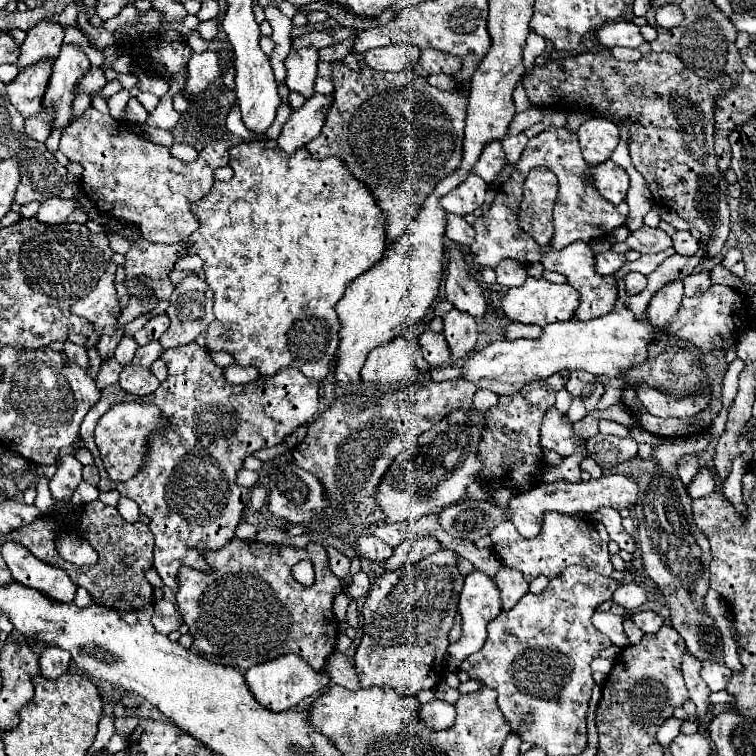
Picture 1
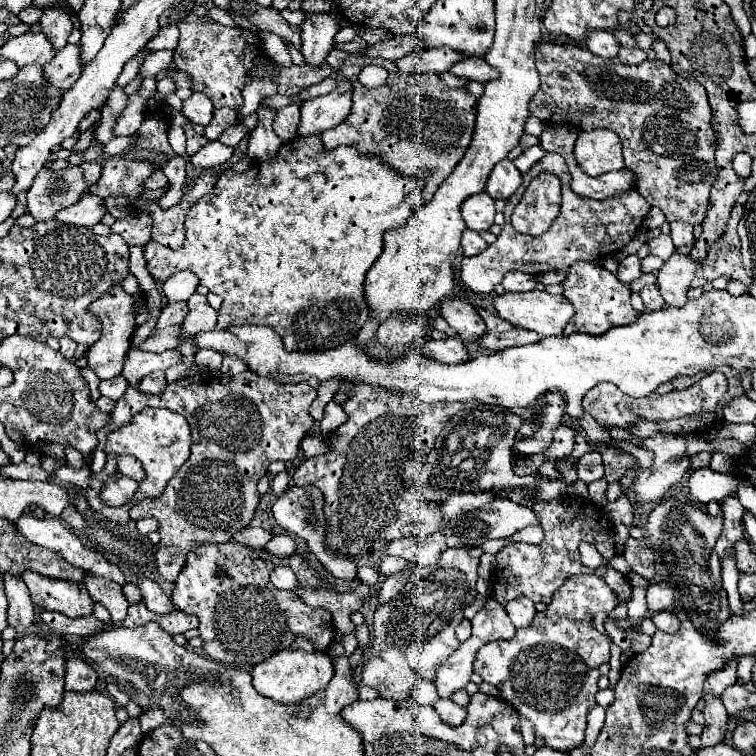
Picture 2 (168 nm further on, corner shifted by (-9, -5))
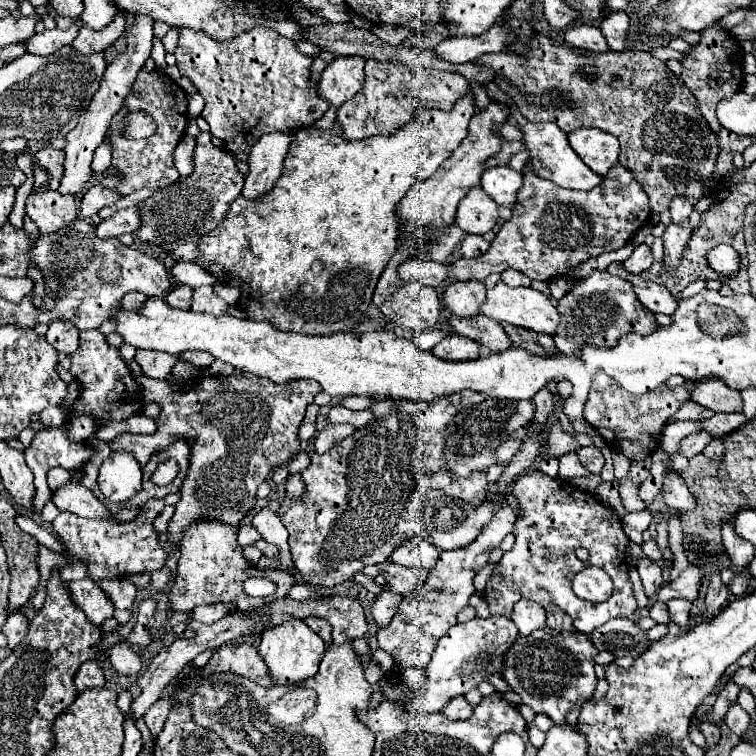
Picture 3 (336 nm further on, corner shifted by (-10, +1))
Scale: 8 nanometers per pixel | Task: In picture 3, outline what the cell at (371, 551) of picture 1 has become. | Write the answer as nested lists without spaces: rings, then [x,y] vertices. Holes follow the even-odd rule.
[[[387,560],[385,564],[385,576],[389,580],[391,590],[399,592],[401,596],[407,596],[411,590],[419,588],[427,580],[427,572],[419,568],[405,568],[401,564],[395,564],[393,560]]]

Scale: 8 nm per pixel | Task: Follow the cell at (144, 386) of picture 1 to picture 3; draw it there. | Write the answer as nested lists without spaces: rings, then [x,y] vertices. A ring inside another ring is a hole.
[[[137,350],[135,358],[137,358],[137,362],[139,362],[145,376],[159,378],[159,380],[165,380],[171,374],[173,364],[177,362],[175,356],[155,352],[155,350]]]

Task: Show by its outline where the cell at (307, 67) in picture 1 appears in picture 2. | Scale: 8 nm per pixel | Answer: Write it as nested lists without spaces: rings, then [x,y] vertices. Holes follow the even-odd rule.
[[[306,12],[306,20],[302,22],[302,54],[306,58],[306,64],[310,66],[320,66],[324,62],[324,58],[328,56],[328,52],[334,46],[334,36],[340,30],[340,16],[332,16],[328,12]]]

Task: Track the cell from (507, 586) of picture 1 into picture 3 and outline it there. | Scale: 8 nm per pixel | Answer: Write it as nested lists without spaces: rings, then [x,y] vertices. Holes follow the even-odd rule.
[[[519,600],[513,608],[511,620],[517,624],[519,634],[531,634],[533,630],[545,628],[545,608],[531,600]]]

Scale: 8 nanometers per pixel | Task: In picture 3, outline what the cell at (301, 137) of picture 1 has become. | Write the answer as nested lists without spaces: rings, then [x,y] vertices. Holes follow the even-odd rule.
[[[339,56],[331,62],[317,84],[317,92],[331,108],[341,108],[363,86],[365,60],[359,56]]]

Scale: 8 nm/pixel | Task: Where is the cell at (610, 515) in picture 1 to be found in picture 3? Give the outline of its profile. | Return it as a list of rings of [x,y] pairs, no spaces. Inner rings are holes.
[[[641,556],[641,558],[637,560],[637,572],[639,572],[641,580],[643,580],[645,594],[647,594],[649,598],[653,598],[653,596],[657,594],[657,590],[661,588],[661,584],[663,584],[663,574],[661,574],[659,564],[653,562],[653,560],[647,558],[647,556]]]

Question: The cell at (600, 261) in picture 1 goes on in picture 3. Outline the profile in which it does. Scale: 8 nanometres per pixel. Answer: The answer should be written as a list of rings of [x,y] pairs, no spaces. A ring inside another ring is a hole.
[[[639,244],[633,254],[623,262],[625,270],[631,272],[631,274],[641,274],[645,270],[649,270],[649,266],[653,264],[653,256],[651,256],[651,250],[647,244]]]

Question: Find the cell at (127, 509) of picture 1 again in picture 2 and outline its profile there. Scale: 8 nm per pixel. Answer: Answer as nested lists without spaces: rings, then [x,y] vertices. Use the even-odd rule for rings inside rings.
[[[144,518],[144,520],[138,520],[136,522],[136,528],[138,528],[138,532],[142,536],[148,536],[150,532],[156,532],[160,528],[160,524],[158,524],[156,518]]]

